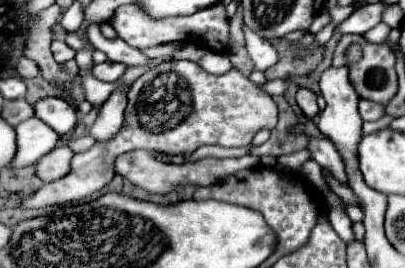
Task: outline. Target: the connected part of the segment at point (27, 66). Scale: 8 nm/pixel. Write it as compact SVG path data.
M21 57L21 61L17 61L17 73L19 73L19 77L27 79L27 77L37 77L39 69L37 69L37 65L31 59Z

